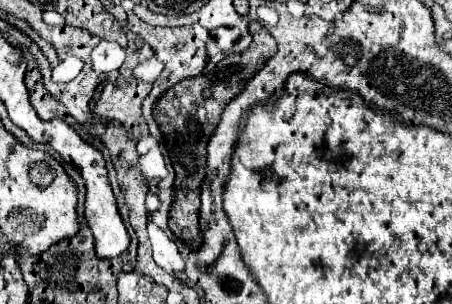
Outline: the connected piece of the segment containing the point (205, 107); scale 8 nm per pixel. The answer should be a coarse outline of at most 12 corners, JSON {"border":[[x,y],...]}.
{"border":[[252,20],[252,44],[186,78],[156,104],[174,166],[170,230],[200,246],[204,156],[224,106],[276,54]]}

